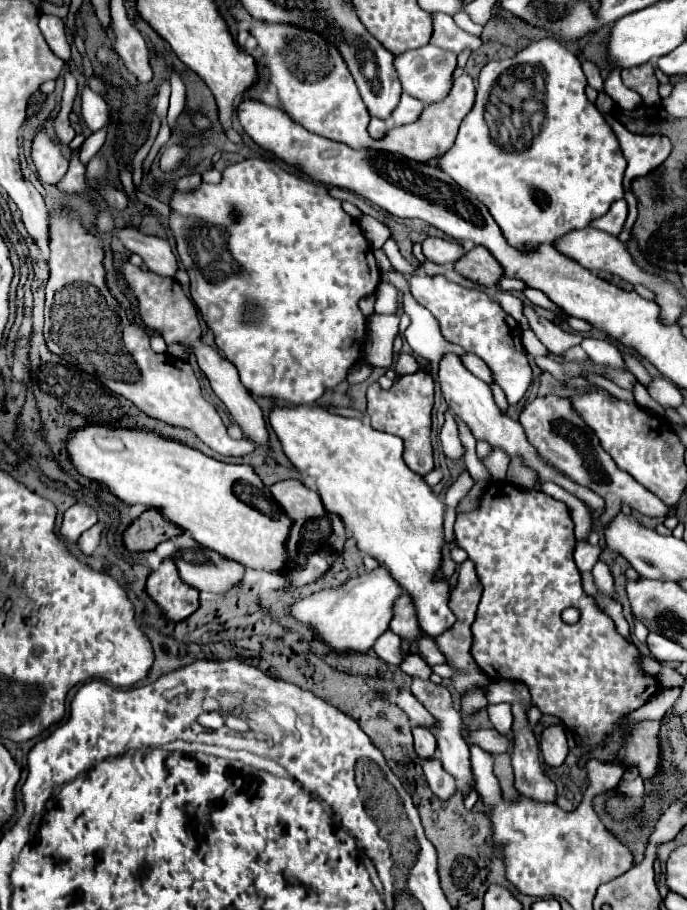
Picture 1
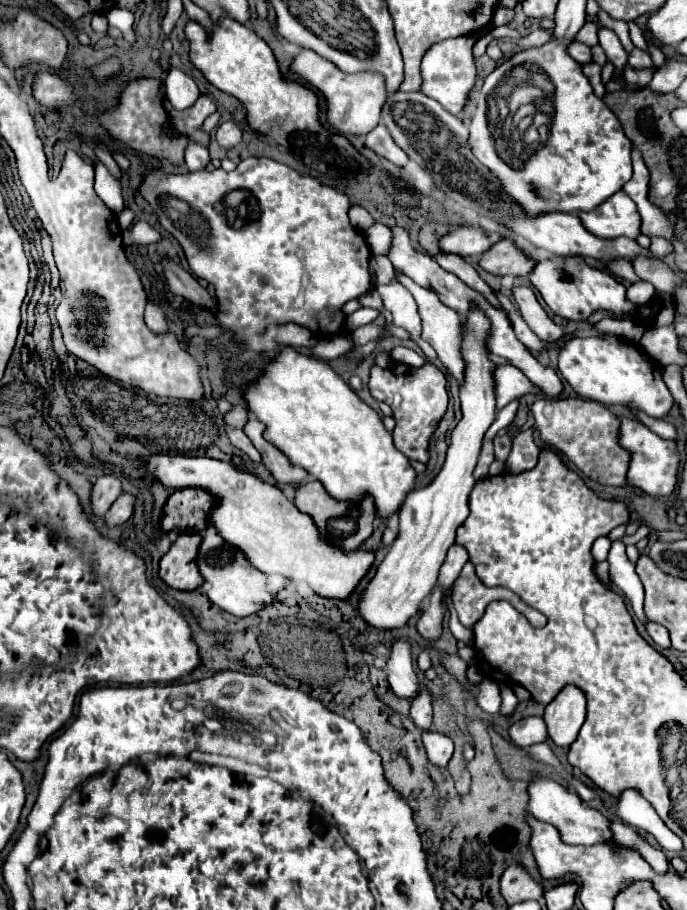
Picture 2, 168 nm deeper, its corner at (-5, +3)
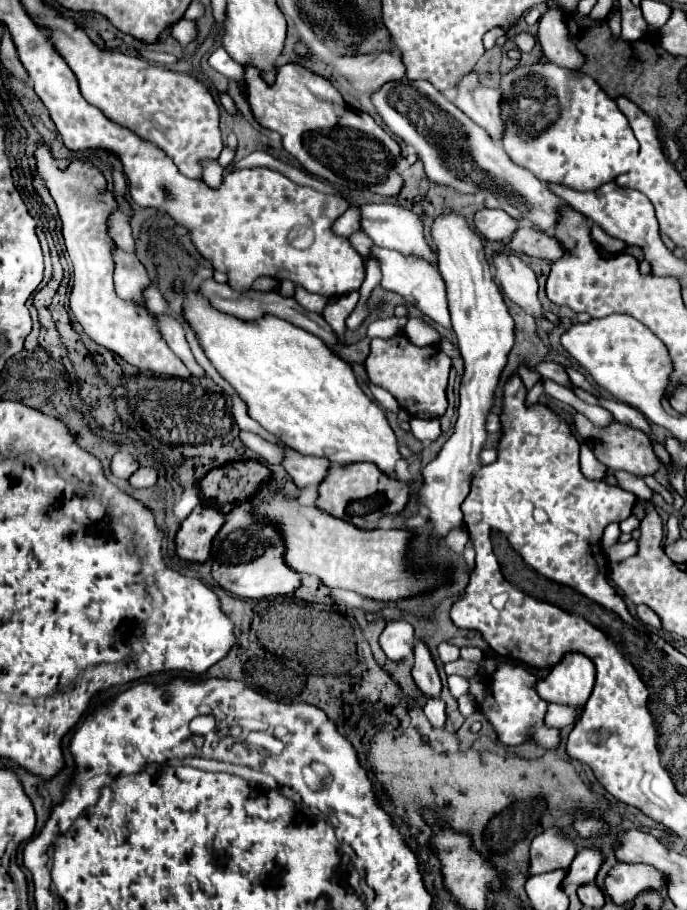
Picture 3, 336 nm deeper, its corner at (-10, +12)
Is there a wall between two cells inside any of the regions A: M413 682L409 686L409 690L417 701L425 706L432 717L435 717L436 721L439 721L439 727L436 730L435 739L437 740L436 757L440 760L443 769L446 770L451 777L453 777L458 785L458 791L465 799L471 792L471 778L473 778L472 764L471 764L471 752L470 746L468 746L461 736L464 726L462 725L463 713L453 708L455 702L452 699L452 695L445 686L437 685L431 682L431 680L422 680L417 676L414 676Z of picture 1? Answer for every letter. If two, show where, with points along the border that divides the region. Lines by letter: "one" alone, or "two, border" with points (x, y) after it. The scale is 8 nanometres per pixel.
A: one

